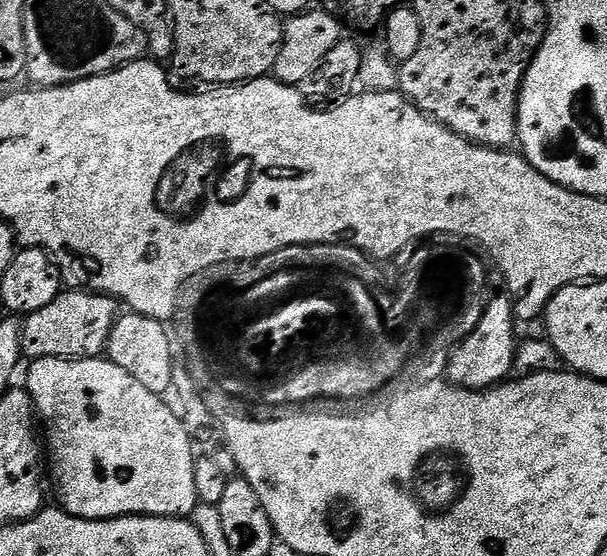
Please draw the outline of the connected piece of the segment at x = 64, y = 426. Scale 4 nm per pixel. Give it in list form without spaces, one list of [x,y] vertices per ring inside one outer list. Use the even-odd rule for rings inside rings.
[[[45,357],[39,361],[31,360],[30,374],[24,382],[25,388],[34,400],[34,408],[37,416],[46,424],[46,433],[50,436],[50,453],[48,449],[48,461],[54,464],[54,485],[58,488],[58,497],[61,508],[71,513],[74,517],[83,517],[89,521],[107,521],[113,517],[181,517],[189,518],[194,508],[199,503],[196,495],[196,475],[194,474],[194,463],[196,460],[196,445],[191,440],[185,427],[183,418],[173,413],[165,405],[159,394],[148,391],[141,383],[136,383],[128,371],[116,367],[108,359],[67,359],[65,357]]]

